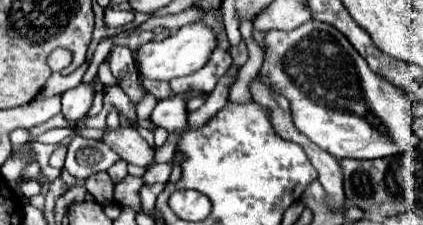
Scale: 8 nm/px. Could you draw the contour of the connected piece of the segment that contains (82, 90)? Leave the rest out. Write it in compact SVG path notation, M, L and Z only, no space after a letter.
M80 84L62 94L62 110L60 114L70 120L80 120L88 114L92 104L92 84Z

